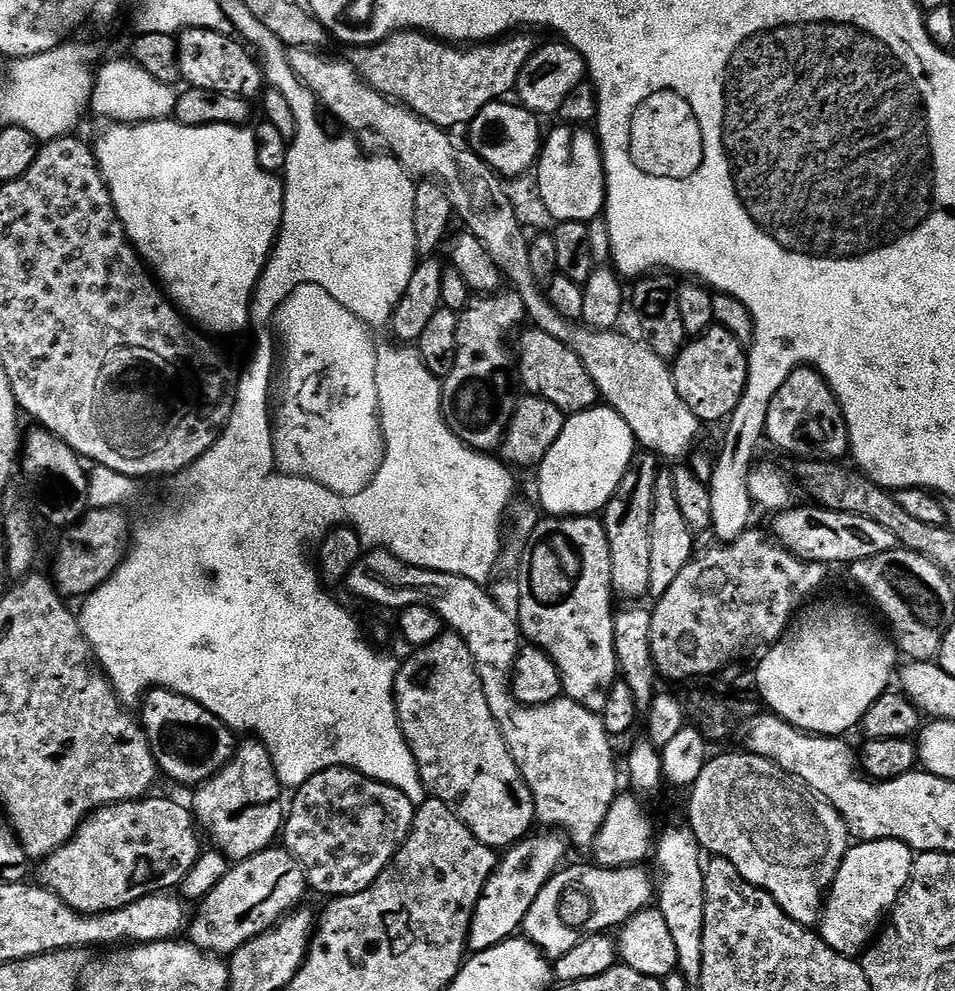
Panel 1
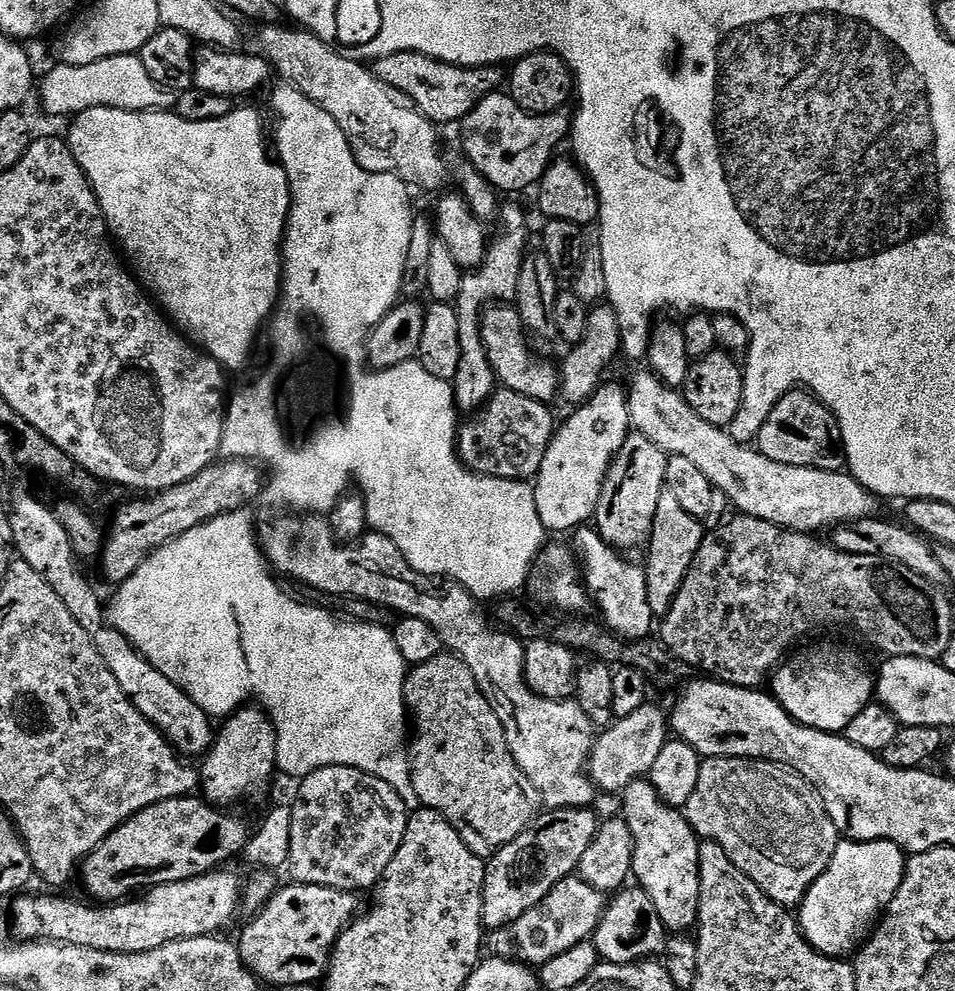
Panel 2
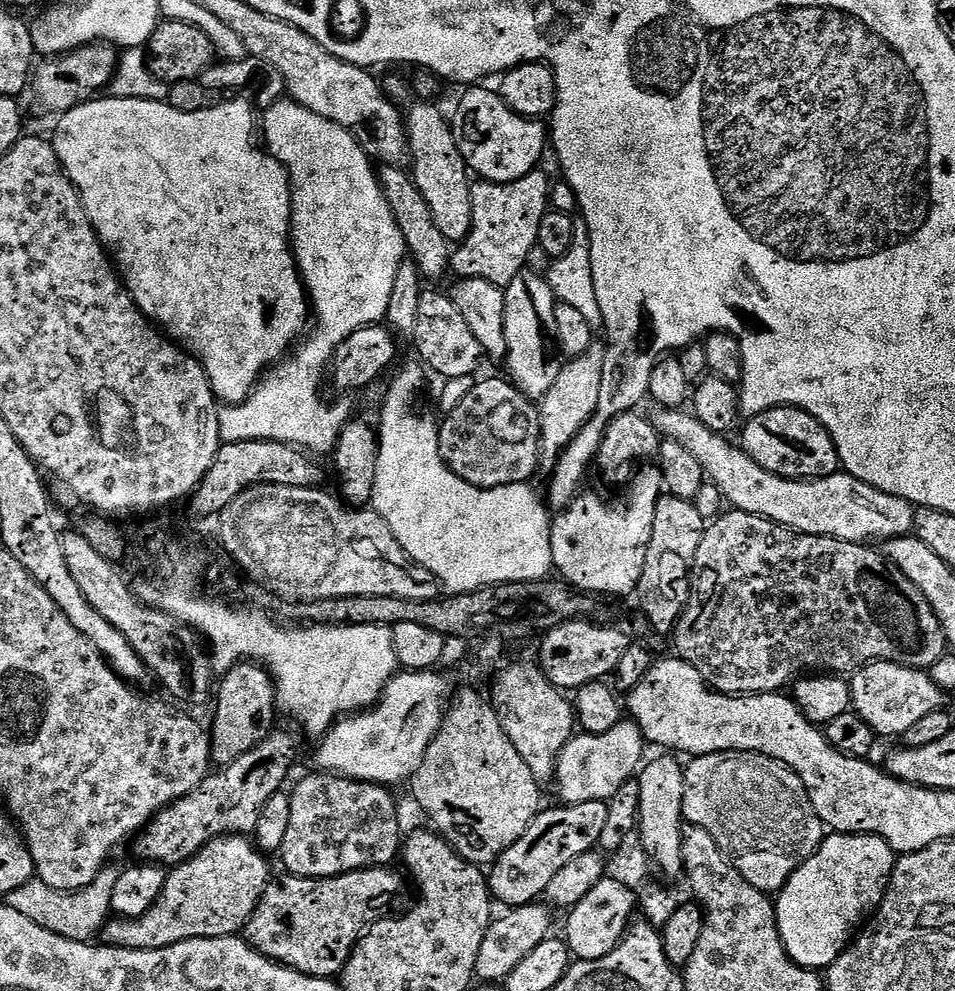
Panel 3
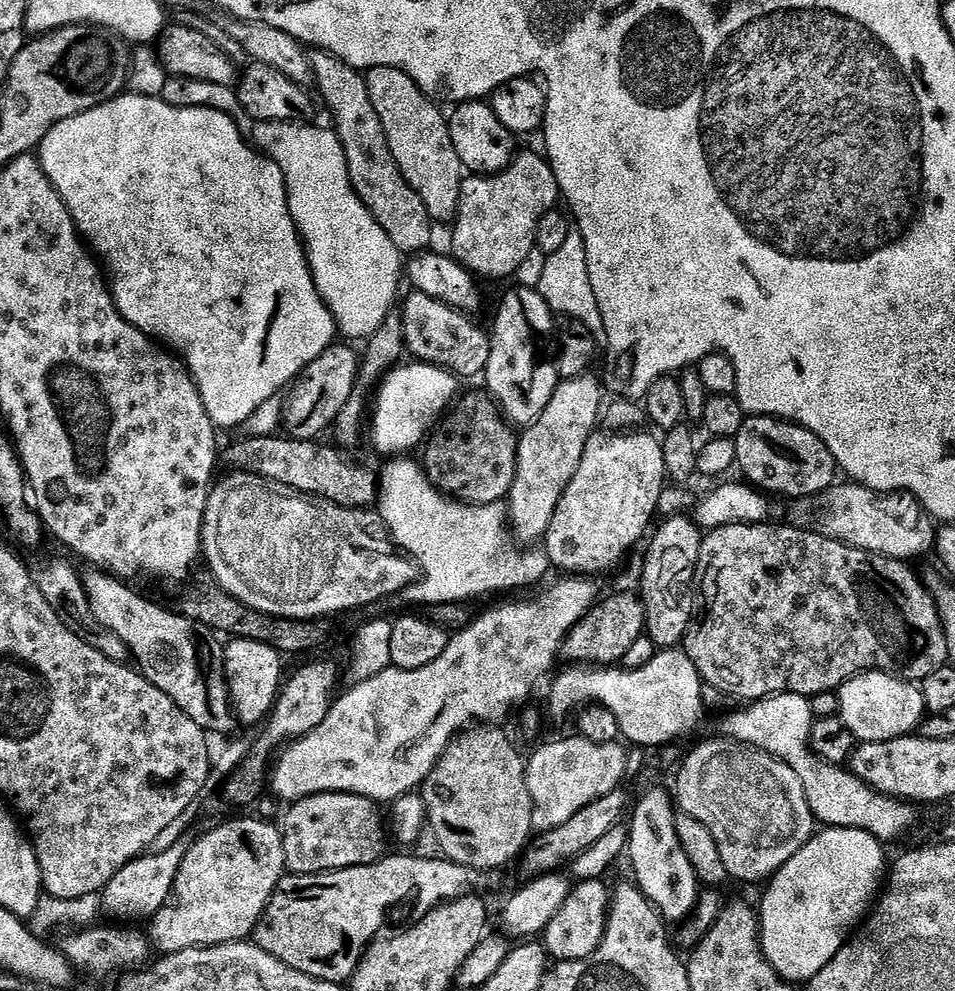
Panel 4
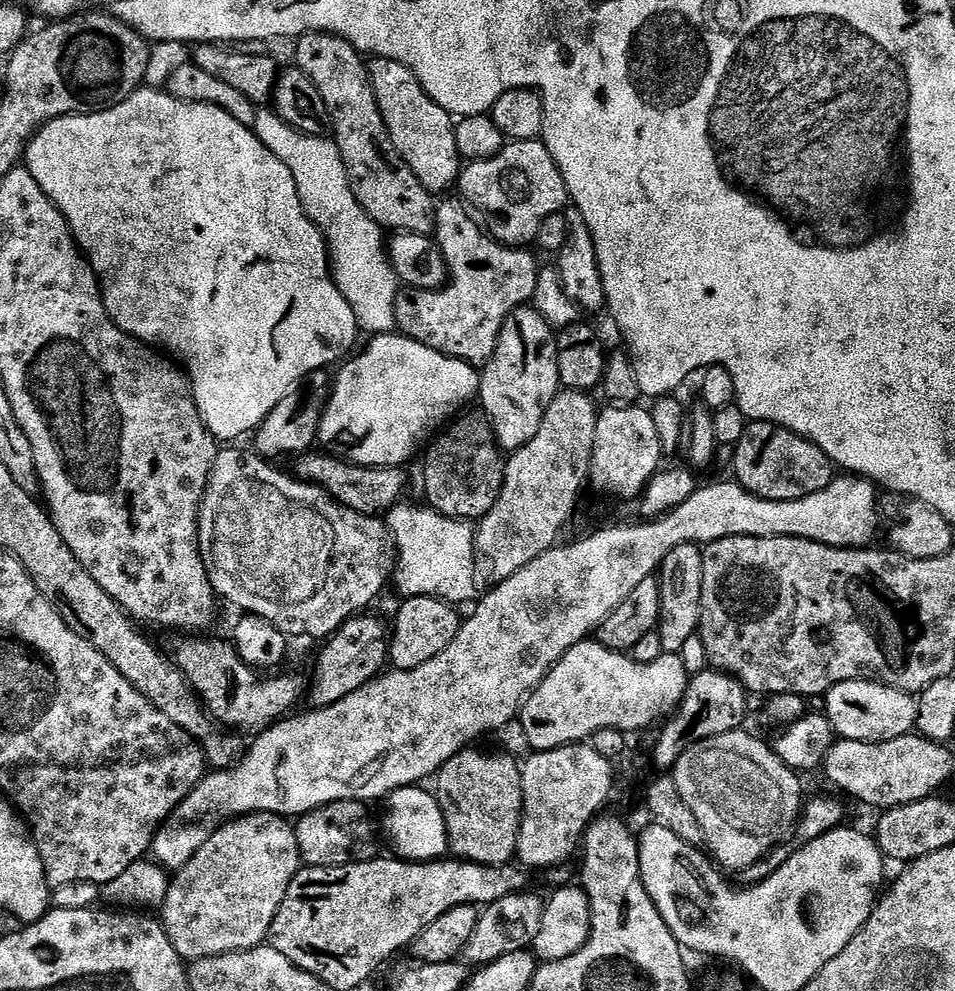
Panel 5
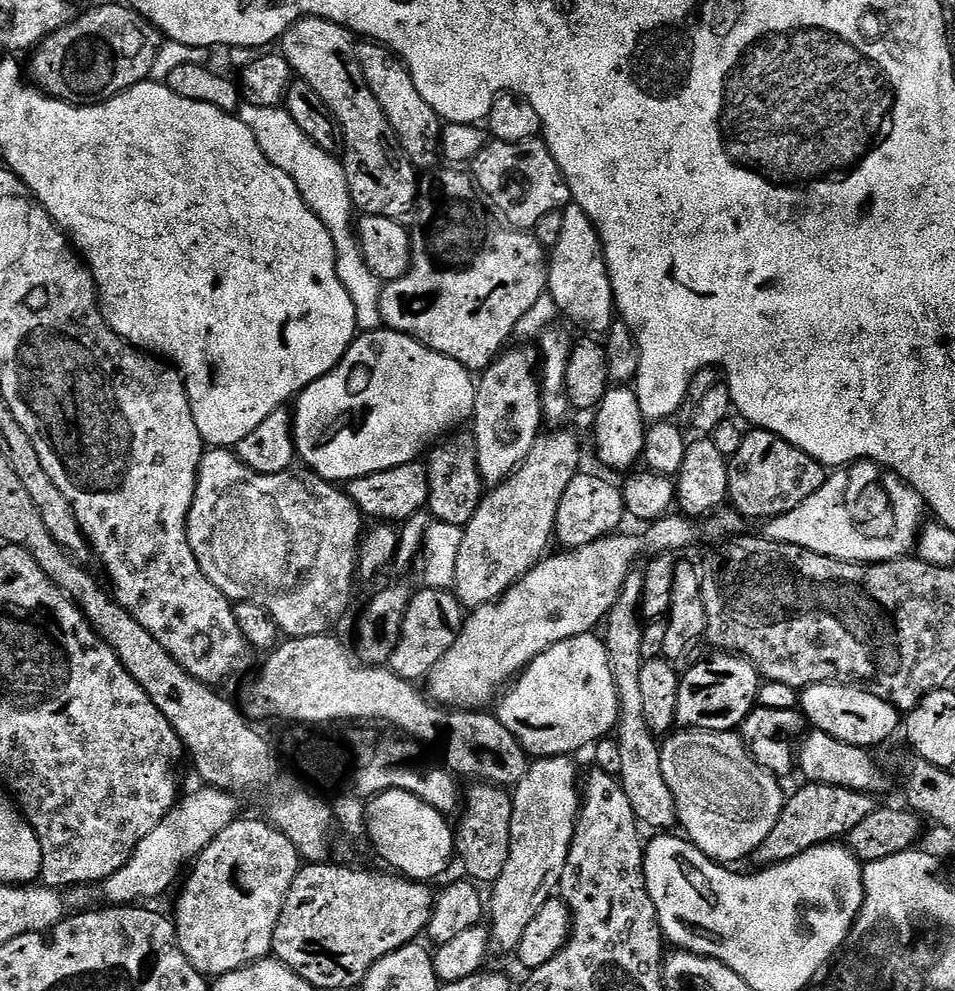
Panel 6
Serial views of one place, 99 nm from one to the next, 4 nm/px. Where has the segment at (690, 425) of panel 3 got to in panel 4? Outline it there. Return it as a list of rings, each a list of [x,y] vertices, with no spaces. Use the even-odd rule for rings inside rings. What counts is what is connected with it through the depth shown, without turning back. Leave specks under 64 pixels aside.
[[[837,482],[815,497],[816,509],[812,512],[812,520],[815,531],[822,536],[829,536],[832,540],[841,540],[844,544],[849,544],[851,548],[866,550],[874,554],[882,554],[886,558],[894,558],[905,562],[916,562],[919,556],[924,556],[933,551],[936,547],[937,525],[933,517],[924,511],[920,505],[920,499],[912,496],[909,492],[875,492],[862,484],[855,482]]]

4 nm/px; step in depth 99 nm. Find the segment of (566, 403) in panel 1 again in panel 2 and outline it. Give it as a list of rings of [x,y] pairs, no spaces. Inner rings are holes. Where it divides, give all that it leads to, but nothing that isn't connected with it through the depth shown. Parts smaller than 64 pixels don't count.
[[[508,302],[489,304],[480,318],[480,333],[486,346],[486,358],[490,358],[490,366],[497,381],[505,389],[547,405],[551,405],[552,399],[555,401],[559,397],[560,369],[555,363],[552,365],[548,360],[540,360],[538,353],[528,349],[530,336],[516,307]]]

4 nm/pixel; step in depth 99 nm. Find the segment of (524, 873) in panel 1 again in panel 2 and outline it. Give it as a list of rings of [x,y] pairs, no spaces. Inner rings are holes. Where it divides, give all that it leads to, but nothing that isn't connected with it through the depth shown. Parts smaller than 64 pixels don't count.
[[[591,807],[554,808],[541,811],[528,825],[528,829],[518,834],[518,838],[514,838],[514,842],[496,849],[494,855],[487,861],[484,870],[482,918],[485,929],[505,928],[507,924],[512,924],[518,918],[522,918],[522,914],[538,906],[538,902],[542,902],[542,898],[546,898],[546,894],[550,894],[550,890],[558,886],[558,882],[562,882],[579,869],[582,854],[586,854],[586,846],[590,846],[590,842],[596,836],[598,819],[596,820],[592,811]]]

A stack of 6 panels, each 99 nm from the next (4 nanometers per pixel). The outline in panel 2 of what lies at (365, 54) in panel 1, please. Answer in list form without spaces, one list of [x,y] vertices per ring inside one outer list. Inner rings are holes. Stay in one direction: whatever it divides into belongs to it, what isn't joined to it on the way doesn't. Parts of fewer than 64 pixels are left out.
[[[420,52],[383,56],[375,61],[374,71],[378,78],[382,78],[382,82],[394,86],[394,90],[405,92],[416,104],[416,109],[437,126],[455,125],[463,121],[481,98],[501,87],[499,67],[460,68],[456,64],[436,60],[433,56],[423,56]]]

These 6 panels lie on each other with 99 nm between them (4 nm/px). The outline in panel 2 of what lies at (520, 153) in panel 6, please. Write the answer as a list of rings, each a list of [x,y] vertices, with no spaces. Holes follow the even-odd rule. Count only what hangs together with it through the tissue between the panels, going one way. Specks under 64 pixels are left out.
[[[505,203],[498,213],[500,233],[491,237],[488,253],[476,268],[465,271],[462,290],[458,290],[454,307],[458,318],[458,342],[462,346],[462,358],[458,364],[458,374],[450,382],[456,394],[456,406],[461,413],[475,413],[485,407],[497,391],[498,381],[486,358],[486,346],[480,333],[480,318],[489,304],[512,302],[516,299],[518,278],[522,274],[522,262],[528,244],[528,220],[516,204]],[[525,247],[525,248],[524,248]]]

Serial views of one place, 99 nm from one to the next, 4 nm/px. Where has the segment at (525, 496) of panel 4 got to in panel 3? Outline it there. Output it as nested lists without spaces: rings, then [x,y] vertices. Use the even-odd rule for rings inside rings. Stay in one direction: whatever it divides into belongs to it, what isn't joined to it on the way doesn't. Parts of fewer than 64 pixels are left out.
[[[593,342],[586,354],[569,359],[564,369],[558,374],[558,382],[550,386],[550,390],[539,401],[541,418],[540,451],[543,459],[555,462],[560,459],[561,452],[574,442],[578,430],[590,422],[596,413],[598,396],[602,391],[602,374],[608,361],[608,350],[603,343]]]

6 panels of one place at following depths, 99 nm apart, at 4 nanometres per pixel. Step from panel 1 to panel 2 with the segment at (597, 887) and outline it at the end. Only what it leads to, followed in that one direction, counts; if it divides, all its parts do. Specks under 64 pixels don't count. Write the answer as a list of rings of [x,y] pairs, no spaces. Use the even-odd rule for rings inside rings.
[[[573,874],[558,882],[558,886],[554,886],[550,894],[538,902],[538,906],[526,910],[522,918],[507,924],[505,928],[495,929],[487,937],[486,944],[496,951],[493,953],[501,960],[517,960],[529,966],[539,966],[570,950],[570,946],[585,943],[595,933],[605,907],[605,893],[595,892],[579,875]]]

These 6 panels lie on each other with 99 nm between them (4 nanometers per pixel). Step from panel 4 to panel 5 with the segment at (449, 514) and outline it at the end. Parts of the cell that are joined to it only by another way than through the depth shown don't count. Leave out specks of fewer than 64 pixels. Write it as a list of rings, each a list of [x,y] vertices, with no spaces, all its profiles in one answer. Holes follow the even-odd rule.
[[[401,502],[387,513],[386,523],[395,539],[398,559],[394,569],[394,588],[401,592],[401,597],[436,596],[453,606],[461,606],[467,600],[475,601],[478,596],[478,573],[476,571],[476,538],[471,523],[444,517],[429,506]]]

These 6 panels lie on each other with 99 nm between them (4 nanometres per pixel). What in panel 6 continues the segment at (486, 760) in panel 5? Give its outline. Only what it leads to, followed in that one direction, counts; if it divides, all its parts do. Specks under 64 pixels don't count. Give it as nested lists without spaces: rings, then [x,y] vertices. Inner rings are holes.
[[[473,783],[472,788],[462,796],[462,812],[464,808],[464,817],[460,820],[460,825],[455,825],[455,855],[464,863],[464,868],[469,877],[473,881],[479,882],[481,885],[488,886],[493,883],[502,870],[506,867],[507,856],[510,854],[510,822],[512,797],[503,788],[495,788],[492,784]]]

